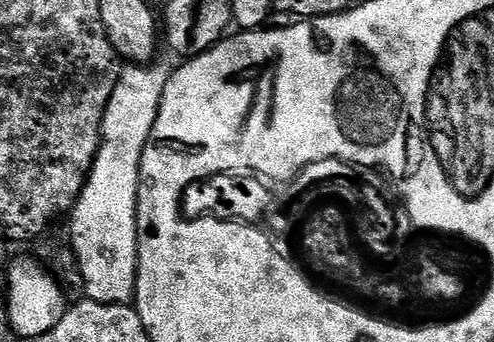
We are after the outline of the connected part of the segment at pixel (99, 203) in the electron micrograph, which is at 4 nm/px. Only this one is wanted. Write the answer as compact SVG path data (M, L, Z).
M159 60L153 61L151 64L132 64L127 68L119 71L116 87L108 101L108 107L104 113L104 123L100 125L100 150L96 153L96 159L92 162L92 171L89 172L84 183L84 190L80 194L80 199L76 201L76 205L70 211L70 219L72 218L72 240L70 247L77 256L77 264L80 266L81 274L85 278L85 288L83 293L89 302L101 302L102 304L110 304L111 306L122 306L131 303L136 297L136 265L138 264L138 236L136 235L136 193L138 192L138 184L140 183L140 161L142 160L142 152L146 148L146 140L150 136L150 132L154 128L154 120L160 111L160 101L164 95L164 89L168 83L170 73L169 67L164 67Z

